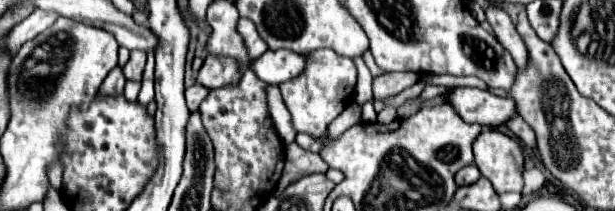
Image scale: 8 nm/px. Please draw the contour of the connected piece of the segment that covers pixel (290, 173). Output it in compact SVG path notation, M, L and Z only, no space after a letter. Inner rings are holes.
M292 141L290 145L286 145L286 167L284 167L284 175L282 175L274 195L282 195L290 183L294 183L306 175L326 173L326 169L328 167L318 153L306 151L296 141Z

